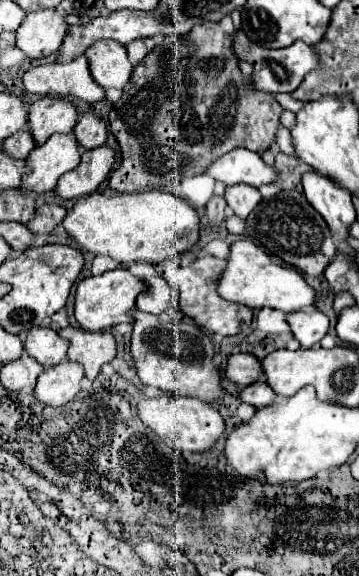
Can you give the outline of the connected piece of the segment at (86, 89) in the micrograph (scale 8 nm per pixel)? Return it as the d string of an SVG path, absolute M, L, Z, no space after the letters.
M84 54L72 62L46 62L24 74L24 88L42 96L74 96L90 104L104 100L104 90L92 82Z

